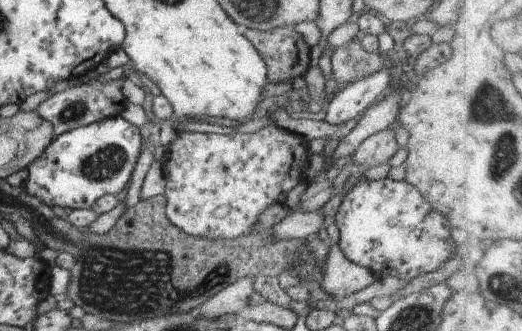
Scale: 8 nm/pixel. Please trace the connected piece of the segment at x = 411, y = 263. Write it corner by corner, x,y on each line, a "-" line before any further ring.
363,176
341,198
332,218
337,226
337,244
343,256
367,268
375,278
393,276
409,280
437,270
451,258
455,242
449,234
449,222
431,210
419,192
405,180
387,177
366,181

